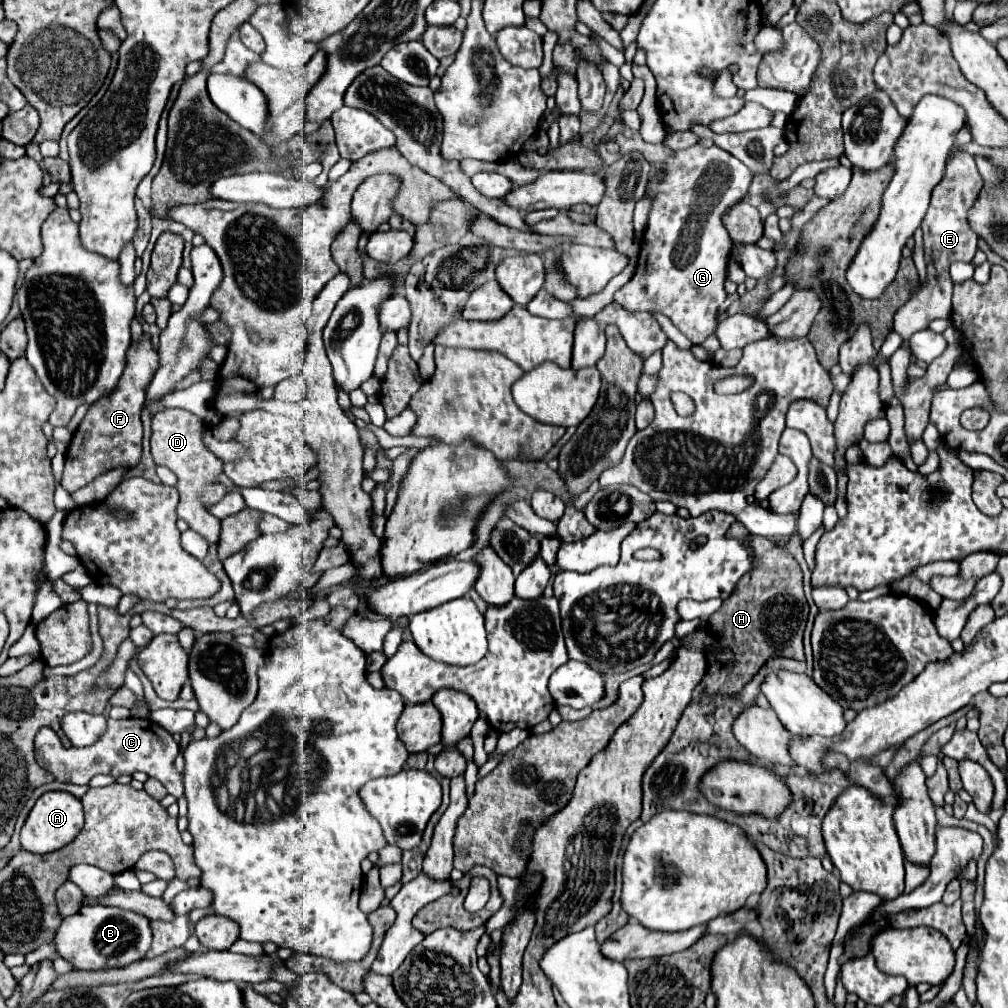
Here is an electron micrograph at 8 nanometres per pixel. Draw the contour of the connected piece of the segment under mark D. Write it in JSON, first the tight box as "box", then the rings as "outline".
{"box":[151,408,223,544],"outline":[[[179,408],[163,410],[163,412],[155,414],[151,422],[153,422],[151,456],[153,456],[155,464],[163,464],[163,466],[171,468],[179,478],[177,490],[181,494],[181,500],[177,506],[177,516],[183,518],[189,524],[189,528],[195,530],[197,534],[201,534],[209,544],[217,544],[219,520],[207,512],[207,508],[201,504],[199,496],[205,486],[217,482],[217,476],[223,472],[223,462],[219,458],[215,458],[215,454],[203,446],[203,440],[201,440],[203,422],[195,414],[191,414],[187,410],[179,410]]]}

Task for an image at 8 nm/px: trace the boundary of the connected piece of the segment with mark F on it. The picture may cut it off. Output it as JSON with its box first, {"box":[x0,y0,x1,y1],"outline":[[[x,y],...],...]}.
{"box":[61,332,159,494],"outline":[[[143,332],[141,338],[135,344],[131,344],[131,348],[127,350],[127,366],[119,380],[117,390],[111,394],[111,398],[103,402],[99,400],[87,410],[81,426],[71,438],[71,444],[65,454],[65,470],[61,480],[61,486],[69,494],[87,486],[93,478],[97,478],[99,474],[111,468],[117,466],[133,468],[139,462],[141,438],[143,438],[141,410],[145,406],[147,382],[151,382],[151,374],[155,374],[155,366],[159,366],[159,356],[151,346],[151,336]]]}

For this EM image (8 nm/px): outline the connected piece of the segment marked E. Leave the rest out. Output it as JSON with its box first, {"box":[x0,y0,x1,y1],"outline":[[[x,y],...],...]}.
{"box":[893,152,983,340],"outline":[[[955,152],[949,160],[947,170],[939,186],[933,190],[933,198],[929,210],[923,218],[923,248],[925,248],[925,262],[927,262],[927,282],[919,286],[919,290],[911,296],[911,300],[897,310],[893,318],[893,330],[909,340],[915,332],[929,326],[935,318],[949,318],[951,314],[951,292],[953,282],[949,276],[949,266],[957,260],[971,262],[977,252],[977,234],[969,228],[967,210],[973,206],[975,198],[983,188],[983,178],[975,166],[975,160],[967,152]]]}

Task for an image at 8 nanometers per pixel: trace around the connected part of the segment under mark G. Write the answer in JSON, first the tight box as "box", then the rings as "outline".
{"box":[615,146,753,344],"outline":[[[691,146],[687,150],[675,150],[665,160],[663,176],[651,174],[645,194],[651,196],[651,210],[647,228],[641,240],[639,262],[633,278],[615,294],[615,302],[629,312],[659,312],[665,314],[693,344],[701,344],[717,326],[719,306],[725,302],[727,262],[731,254],[731,238],[723,224],[723,214],[739,204],[753,180],[751,170],[735,156],[727,154],[719,146]]]}

